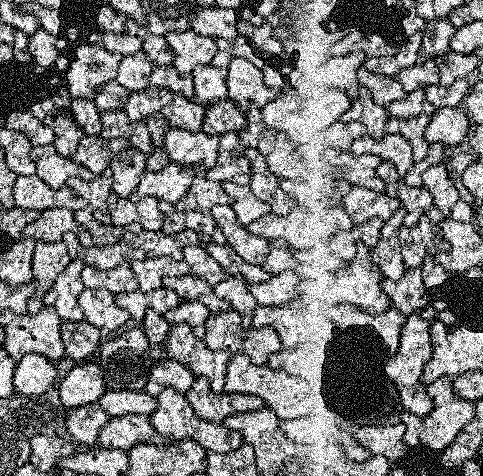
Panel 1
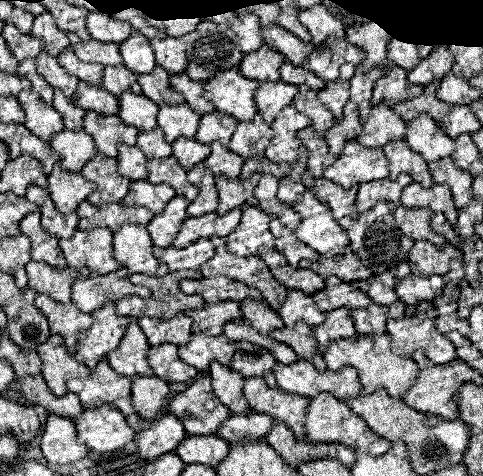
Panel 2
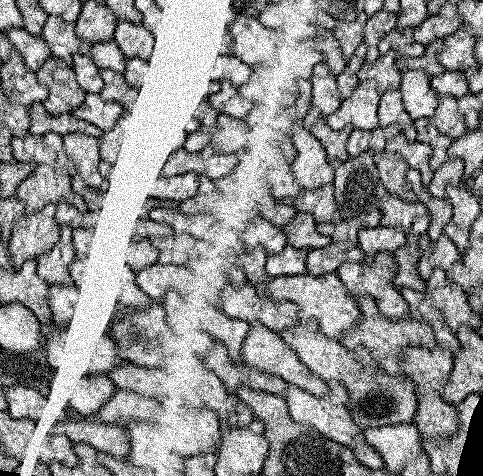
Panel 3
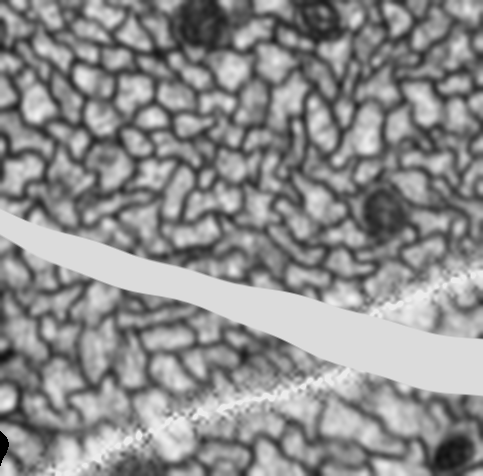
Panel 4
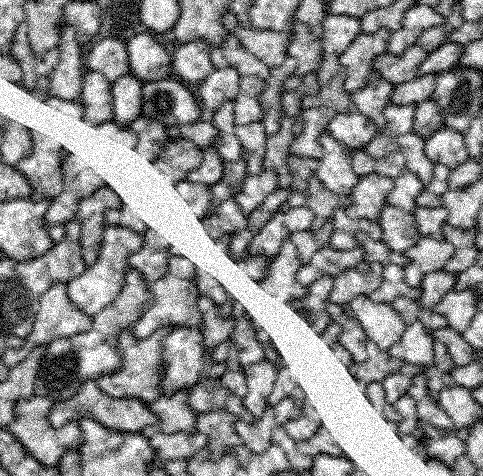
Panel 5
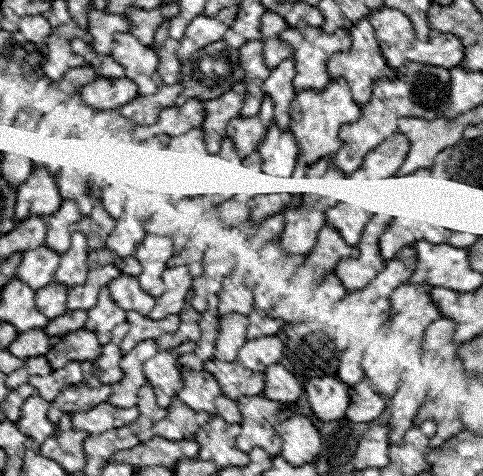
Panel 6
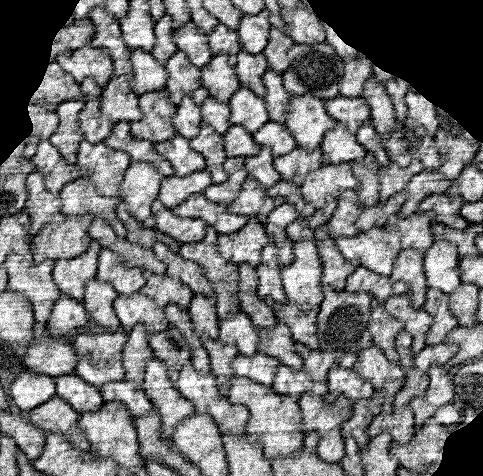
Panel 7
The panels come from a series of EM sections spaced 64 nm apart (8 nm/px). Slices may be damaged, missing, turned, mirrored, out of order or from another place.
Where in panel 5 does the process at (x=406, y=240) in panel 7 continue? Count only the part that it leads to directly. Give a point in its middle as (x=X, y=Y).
(x=416, y=348)

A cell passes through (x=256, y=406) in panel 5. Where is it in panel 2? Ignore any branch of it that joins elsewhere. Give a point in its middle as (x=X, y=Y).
(x=427, y=261)

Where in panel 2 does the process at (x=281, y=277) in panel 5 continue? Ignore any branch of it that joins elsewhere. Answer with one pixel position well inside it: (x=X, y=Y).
(x=348, y=268)

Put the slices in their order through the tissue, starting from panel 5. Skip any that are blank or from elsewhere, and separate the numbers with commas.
5, 1, 6, 4, 3, 7, 2

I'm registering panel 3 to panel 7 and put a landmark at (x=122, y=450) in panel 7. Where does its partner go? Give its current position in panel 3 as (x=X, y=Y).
(x=212, y=396)

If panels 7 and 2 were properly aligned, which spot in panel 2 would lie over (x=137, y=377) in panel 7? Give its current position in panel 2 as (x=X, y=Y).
(x=240, y=402)

